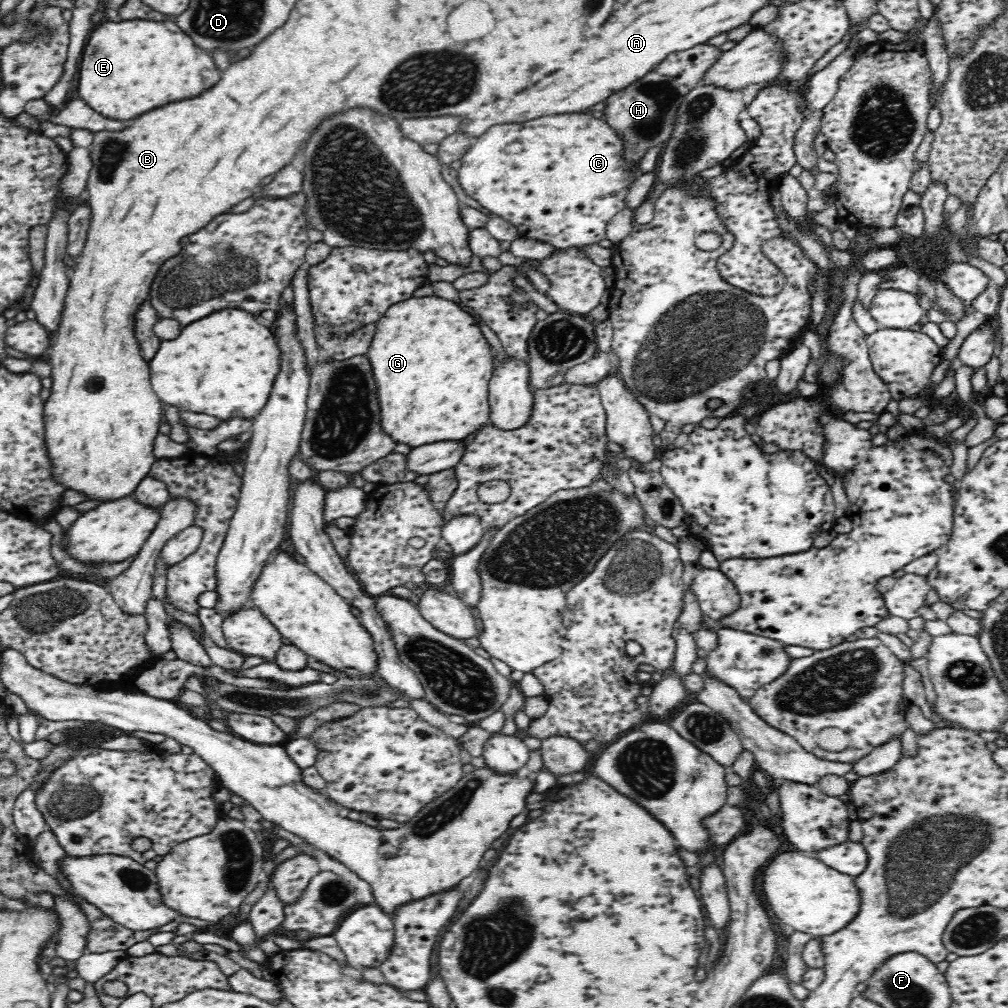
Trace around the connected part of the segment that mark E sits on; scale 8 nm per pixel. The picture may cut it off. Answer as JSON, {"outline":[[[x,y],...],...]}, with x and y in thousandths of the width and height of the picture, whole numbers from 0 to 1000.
{"outline":[[[122,20],[101,23],[88,34],[80,60],[77,71],[78,97],[93,111],[109,119],[137,117],[153,105],[196,97],[212,87],[212,83],[218,79],[218,71],[212,65],[210,58],[194,48],[194,44],[171,22],[159,24],[151,20]]]}

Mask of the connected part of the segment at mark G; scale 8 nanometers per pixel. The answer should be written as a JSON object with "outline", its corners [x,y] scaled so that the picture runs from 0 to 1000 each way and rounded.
{"outline":[[[434,293],[407,295],[403,298],[398,298],[393,302],[387,303],[385,308],[379,313],[373,321],[373,329],[370,333],[369,339],[363,349],[367,360],[369,360],[369,367],[371,368],[371,375],[375,380],[375,392],[379,405],[379,424],[382,429],[385,429],[396,438],[402,438],[411,443],[418,443],[422,440],[427,440],[435,438],[442,437],[460,437],[467,435],[478,423],[485,421],[485,387],[486,377],[490,371],[490,349],[484,335],[480,332],[474,315],[468,313],[464,308],[461,308],[455,301],[450,298],[444,298]]]}

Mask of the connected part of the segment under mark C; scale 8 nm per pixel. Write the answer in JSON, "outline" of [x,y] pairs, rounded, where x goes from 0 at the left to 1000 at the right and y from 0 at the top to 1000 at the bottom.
{"outline":[[[584,111],[563,112],[557,114],[538,115],[530,119],[519,120],[518,122],[502,122],[489,124],[480,133],[471,138],[468,147],[458,155],[458,165],[454,168],[455,181],[468,196],[474,198],[480,206],[490,212],[502,217],[510,223],[515,235],[527,236],[542,240],[555,247],[572,246],[580,242],[593,241],[601,236],[601,224],[603,219],[621,206],[620,198],[628,179],[628,173],[620,167],[620,159],[617,159],[616,149],[618,148],[614,135],[604,123],[596,117],[589,117]]]}

